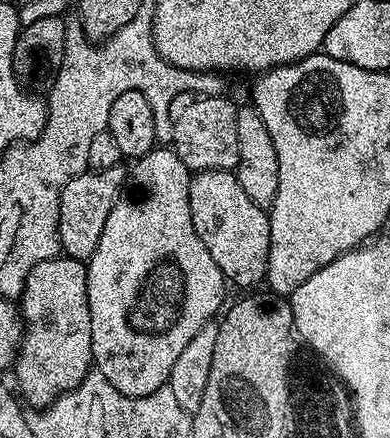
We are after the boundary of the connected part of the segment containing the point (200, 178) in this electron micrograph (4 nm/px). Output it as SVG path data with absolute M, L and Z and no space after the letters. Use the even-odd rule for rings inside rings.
M206 169L197 172L188 183L188 198L190 199L190 215L196 228L196 234L202 239L206 251L218 263L225 278L236 285L256 285L265 280L268 272L268 248L270 247L269 214L261 206L256 205L242 191L235 172L227 169Z

